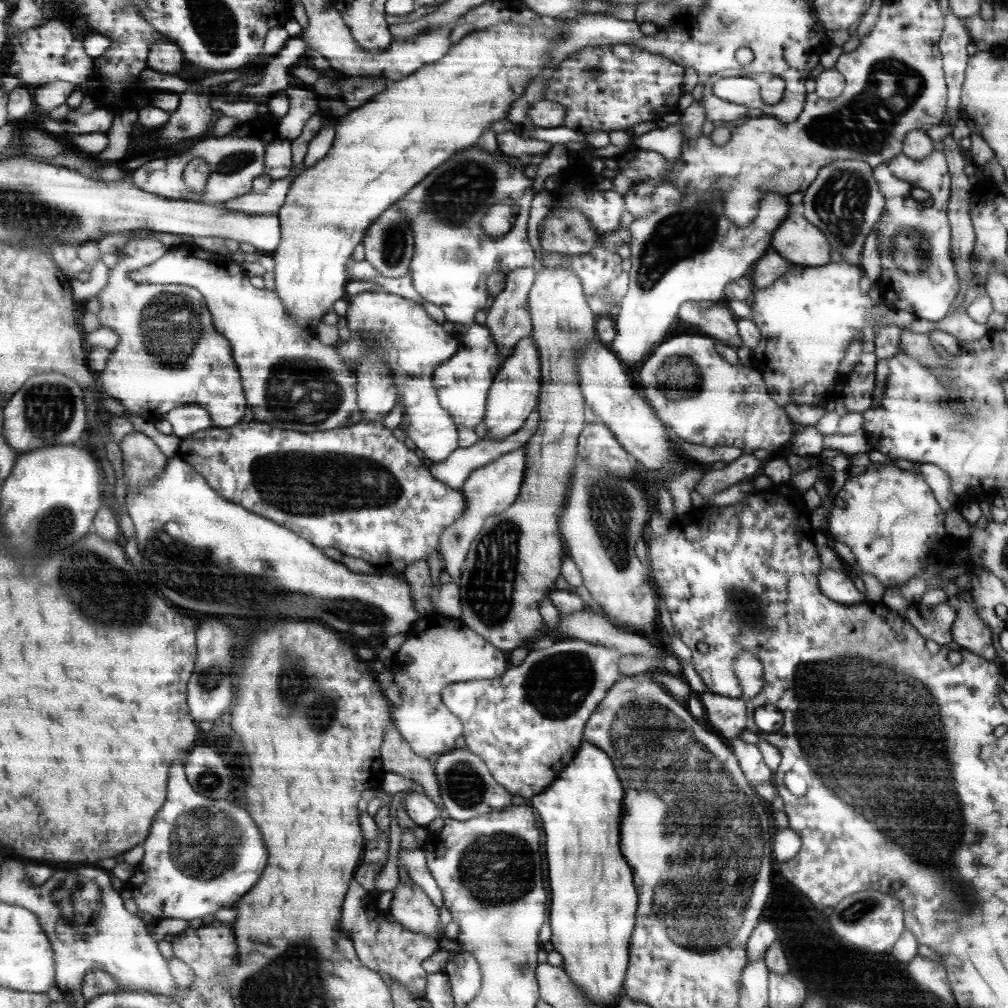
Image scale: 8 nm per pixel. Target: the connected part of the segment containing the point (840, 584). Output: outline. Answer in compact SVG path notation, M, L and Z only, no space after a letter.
M822 565L819 575L819 588L830 600L842 605L866 605L865 594L854 585L847 572L837 572Z

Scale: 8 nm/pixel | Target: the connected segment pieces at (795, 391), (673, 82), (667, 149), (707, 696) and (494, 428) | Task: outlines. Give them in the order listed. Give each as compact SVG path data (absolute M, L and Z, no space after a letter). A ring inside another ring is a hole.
M828 262L824 266L792 266L784 276L780 276L776 282L770 287L765 289L754 290L753 296L749 300L751 312L753 316L754 324L759 328L761 332L760 345L756 349L752 350L754 358L752 358L751 366L756 368L758 372L764 377L766 388L774 390L774 398L778 398L778 405L780 407L786 406L788 403L794 404L809 404L818 406L831 407L831 402L841 396L842 392L838 389L845 382L844 376L840 374L839 363L845 356L845 352L854 339L858 339L860 342L864 337L864 330L866 328L866 315L872 315L874 319L878 319L881 314L881 309L886 308L886 304L883 301L874 300L870 298L868 293L863 292L860 287L860 278L862 278L862 269L859 265L851 265L844 262Z
M614 44L597 47L584 47L576 55L566 59L558 65L558 70L553 78L546 82L544 98L551 102L558 102L566 112L566 128L582 132L592 131L610 132L612 130L627 130L634 124L642 122L659 122L664 116L678 110L680 96L684 94L683 79L685 68L660 56L654 52L646 52L636 44ZM598 68L597 76L591 76L589 71Z
M682 124L669 125L665 130L652 129L639 137L634 137L633 144L642 150L658 152L669 162L676 162L682 156Z
M705 691L699 697L706 709L706 722L726 738L738 738L742 730L746 730L746 714L744 699L730 699Z
M532 334L522 338L515 346L513 354L502 364L502 368L495 374L494 382L488 391L486 403L485 438L502 440L506 436L515 434L524 427L532 411L536 409L541 394L541 358L538 344L534 342Z

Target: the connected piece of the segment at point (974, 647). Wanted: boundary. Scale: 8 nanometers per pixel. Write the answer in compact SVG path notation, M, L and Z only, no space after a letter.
M961 590L958 598L960 605L958 605L957 618L952 628L953 641L962 649L992 662L997 655L993 630L976 613L974 600L966 590Z

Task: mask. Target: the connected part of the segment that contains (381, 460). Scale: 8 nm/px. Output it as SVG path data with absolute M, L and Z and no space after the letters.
M384 418L380 420L362 420L358 424L348 427L332 428L332 430L324 430L324 432L286 432L280 428L274 428L270 424L260 424L256 420L248 422L248 424L238 424L238 426L228 428L212 427L188 435L186 440L182 440L175 456L182 457L205 479L208 483L223 497L233 501L234 504L242 505L245 509L249 509L253 513L258 513L263 517L270 516L270 520L278 520L278 524L286 524L287 529L298 533L298 536L305 537L306 540L313 542L319 549L336 548L340 550L342 555L354 558L362 558L368 564L375 567L384 567L391 565L393 561L403 560L406 564L411 564L416 560L427 560L440 541L442 532L449 528L466 510L466 500L464 493L460 489L450 488L440 480L436 480L430 470L420 462L420 458L406 448L402 442L398 442L392 434L392 430L388 432L384 428Z

